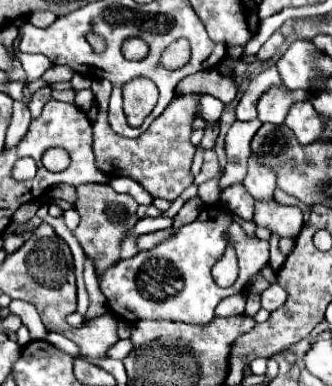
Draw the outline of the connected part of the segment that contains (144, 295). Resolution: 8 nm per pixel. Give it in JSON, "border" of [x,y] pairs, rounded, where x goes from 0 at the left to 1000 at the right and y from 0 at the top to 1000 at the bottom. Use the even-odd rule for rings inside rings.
{"border":[[[617,531],[581,578],[533,593],[509,619],[316,697],[298,738],[322,769],[328,801],[358,811],[370,826],[425,832],[491,821],[551,837],[630,837],[648,821],[654,785],[690,764],[726,759],[744,728],[780,707],[804,676],[810,624],[750,614],[726,583],[714,583],[654,531]],[[690,630],[702,630],[720,671],[720,718],[696,744],[666,749],[642,728],[636,697],[672,666]]]}

